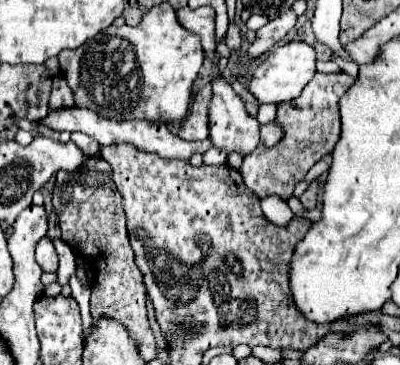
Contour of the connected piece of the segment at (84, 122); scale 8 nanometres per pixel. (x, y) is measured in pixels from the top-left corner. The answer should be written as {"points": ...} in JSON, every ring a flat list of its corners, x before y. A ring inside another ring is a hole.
{"points":[[64,108,64,110,58,110,58,112,50,112,44,120,42,120,44,126,52,128,52,130,68,130,68,132,74,132,74,130,80,130,88,136,92,136,100,146,110,146,110,144,120,144,120,142,128,142,130,146,142,150,142,152,154,152,154,154,160,154,162,158,176,158,176,160,190,160,194,152,200,152,204,154,212,142,206,138,206,140,196,140,196,142,188,142,188,140,182,140,180,136,174,136,164,124,148,124,148,122,142,122,142,120,128,120,128,122,116,122,116,120,108,120,108,118,102,118,98,116,96,112,88,110,88,108]]}

